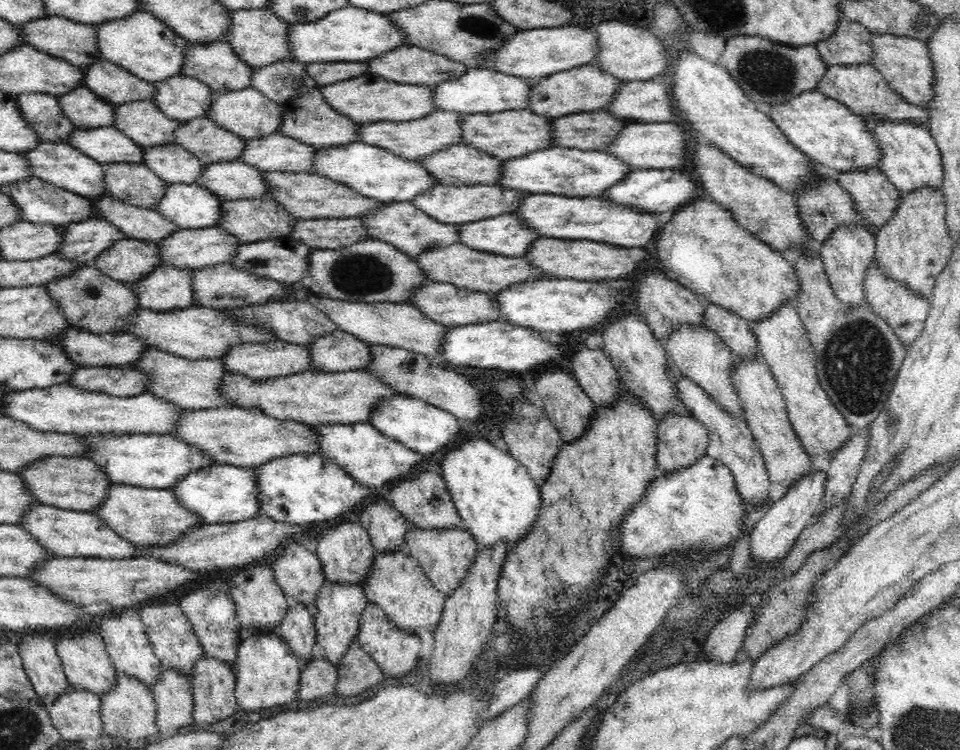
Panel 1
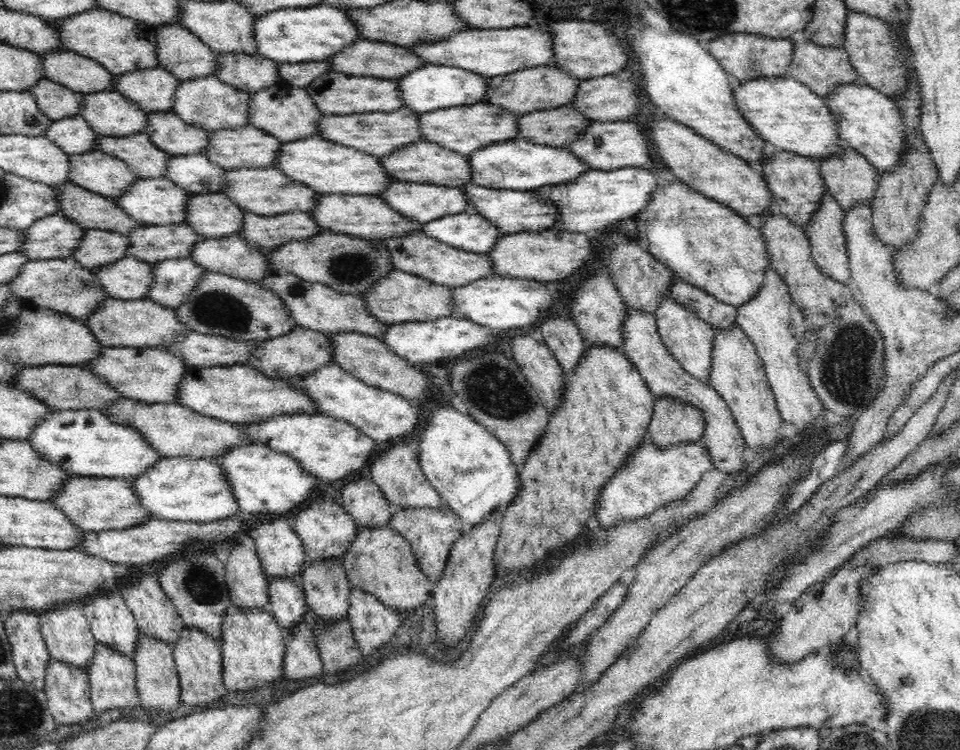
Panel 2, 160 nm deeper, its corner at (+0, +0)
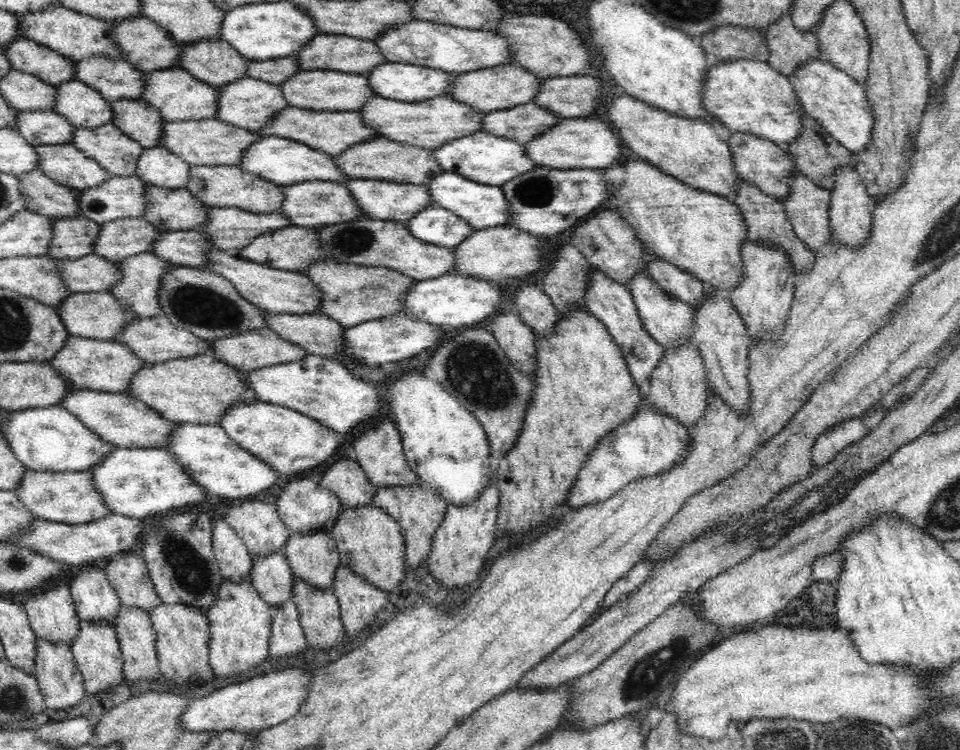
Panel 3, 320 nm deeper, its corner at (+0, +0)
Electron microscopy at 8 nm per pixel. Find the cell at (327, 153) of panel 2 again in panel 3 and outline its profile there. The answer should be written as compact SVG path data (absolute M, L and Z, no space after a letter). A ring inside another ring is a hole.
M264 136L254 141L244 151L244 158L238 167L244 172L255 174L278 185L294 185L303 180L328 180L342 183L345 186L348 181L352 180L340 171L340 165L335 163L335 156L330 156L326 152L318 152L307 144L280 136Z

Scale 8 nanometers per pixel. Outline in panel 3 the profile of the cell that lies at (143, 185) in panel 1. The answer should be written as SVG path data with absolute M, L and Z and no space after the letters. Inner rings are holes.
M72 143L36 145L38 167L52 180L77 192L102 184L112 175Z

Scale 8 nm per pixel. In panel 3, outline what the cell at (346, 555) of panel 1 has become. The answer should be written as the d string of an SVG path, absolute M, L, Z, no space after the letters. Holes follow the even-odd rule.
M308 476L292 477L289 481L277 486L275 490L278 516L284 521L291 534L315 533L326 531L332 533L334 521L342 510L340 500L331 490L324 488L319 482L309 479Z

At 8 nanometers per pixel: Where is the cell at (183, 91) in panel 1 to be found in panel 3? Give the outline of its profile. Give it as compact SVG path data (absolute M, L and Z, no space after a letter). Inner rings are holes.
M96 55L73 63L77 79L96 89L110 103L118 99L143 100L145 74L125 59Z

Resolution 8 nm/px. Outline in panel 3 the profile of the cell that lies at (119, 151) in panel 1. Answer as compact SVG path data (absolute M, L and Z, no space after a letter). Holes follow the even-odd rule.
M18 111L12 128L30 144L62 145L71 143L75 127L54 111Z

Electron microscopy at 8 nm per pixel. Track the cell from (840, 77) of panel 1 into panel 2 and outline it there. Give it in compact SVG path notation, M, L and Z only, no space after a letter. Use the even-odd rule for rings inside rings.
M796 37L788 39L792 40L792 43L794 43L793 48L795 48L793 50L793 59L787 70L788 76L798 79L818 96L825 98L842 83L860 82L859 76L850 64L849 54L846 54L842 47L822 46L806 39L803 41L796 40Z

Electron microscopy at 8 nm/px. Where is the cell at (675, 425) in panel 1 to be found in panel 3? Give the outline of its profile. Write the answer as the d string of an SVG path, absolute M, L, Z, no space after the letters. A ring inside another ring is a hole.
M682 343L677 347L663 347L663 357L658 368L652 372L647 396L657 411L664 411L666 416L680 422L688 430L696 426L708 408L708 386L702 355L693 343Z

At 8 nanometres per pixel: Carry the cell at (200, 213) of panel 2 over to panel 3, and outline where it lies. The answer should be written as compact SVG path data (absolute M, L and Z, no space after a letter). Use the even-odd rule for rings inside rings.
M145 184L145 215L160 231L198 228L207 221L208 204L198 200L189 190Z

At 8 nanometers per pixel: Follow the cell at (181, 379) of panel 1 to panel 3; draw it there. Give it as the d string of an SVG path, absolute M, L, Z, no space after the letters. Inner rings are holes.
M70 336L52 360L46 364L56 369L77 390L90 389L104 393L127 393L132 378L144 368L144 361L131 348L115 341Z

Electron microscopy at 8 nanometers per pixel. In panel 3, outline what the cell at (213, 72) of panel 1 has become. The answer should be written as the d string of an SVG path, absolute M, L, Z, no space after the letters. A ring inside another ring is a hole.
M124 18L124 20L112 21L114 30L111 36L117 44L123 58L128 64L142 71L153 71L168 67L179 67L182 42L177 42L164 29L148 18Z

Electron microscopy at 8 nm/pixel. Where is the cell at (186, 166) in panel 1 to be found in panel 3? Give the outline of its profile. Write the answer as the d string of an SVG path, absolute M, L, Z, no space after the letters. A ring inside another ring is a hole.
M111 122L99 127L75 127L71 143L112 176L135 174L144 146Z

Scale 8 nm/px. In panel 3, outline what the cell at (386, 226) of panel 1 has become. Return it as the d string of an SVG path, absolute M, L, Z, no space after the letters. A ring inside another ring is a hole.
M303 180L294 185L281 185L281 189L285 197L282 206L279 208L279 213L289 220L290 225L315 227L367 217L358 208L354 197L342 183L328 180Z

